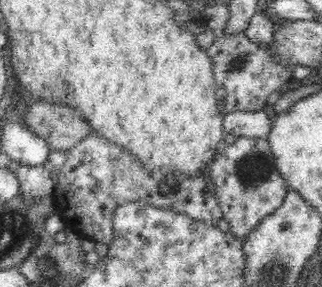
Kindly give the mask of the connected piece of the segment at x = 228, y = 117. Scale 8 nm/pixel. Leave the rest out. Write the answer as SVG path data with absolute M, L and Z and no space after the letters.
M263 110L232 111L223 115L223 128L225 134L232 134L236 138L267 139L272 129L272 117Z

